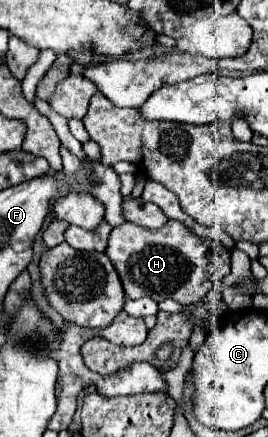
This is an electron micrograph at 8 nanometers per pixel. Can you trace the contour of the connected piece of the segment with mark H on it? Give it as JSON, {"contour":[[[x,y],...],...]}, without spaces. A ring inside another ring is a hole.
{"contour":[[[177,220],[167,222],[161,230],[141,228],[131,222],[129,226],[119,226],[113,230],[105,254],[115,266],[127,298],[149,296],[155,298],[155,302],[171,298],[185,306],[197,304],[207,296],[215,282],[221,286],[223,278],[231,272],[229,248],[213,240],[195,238],[195,234]]]}

